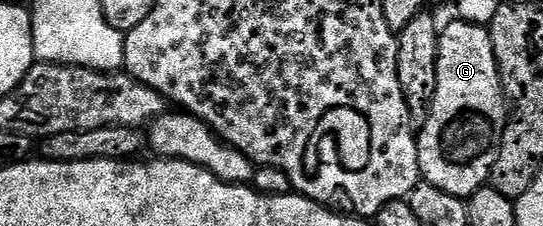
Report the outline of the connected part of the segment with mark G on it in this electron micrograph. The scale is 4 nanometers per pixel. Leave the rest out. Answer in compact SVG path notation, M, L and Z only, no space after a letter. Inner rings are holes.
M459 19L443 26L440 29L436 66L438 87L428 108L428 118L419 126L416 138L420 175L427 184L446 191L446 195L467 199L491 182L494 163L498 163L500 158L502 135L508 126L508 103L504 99L504 88L487 28Z

